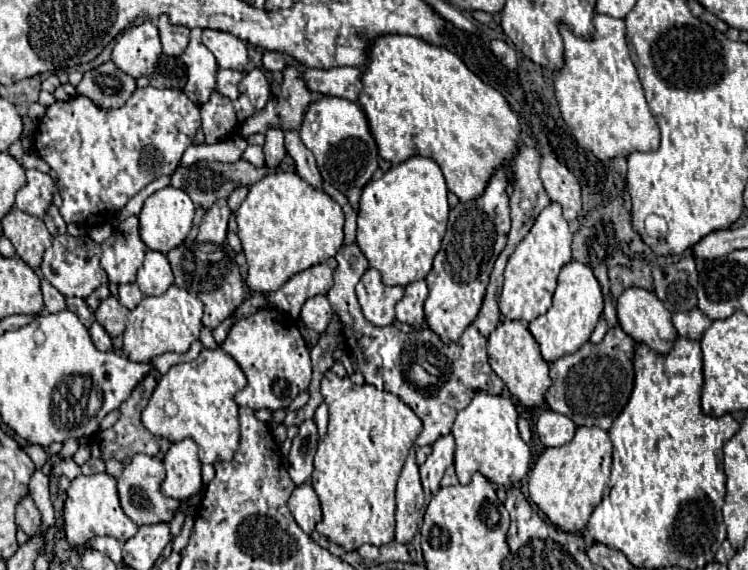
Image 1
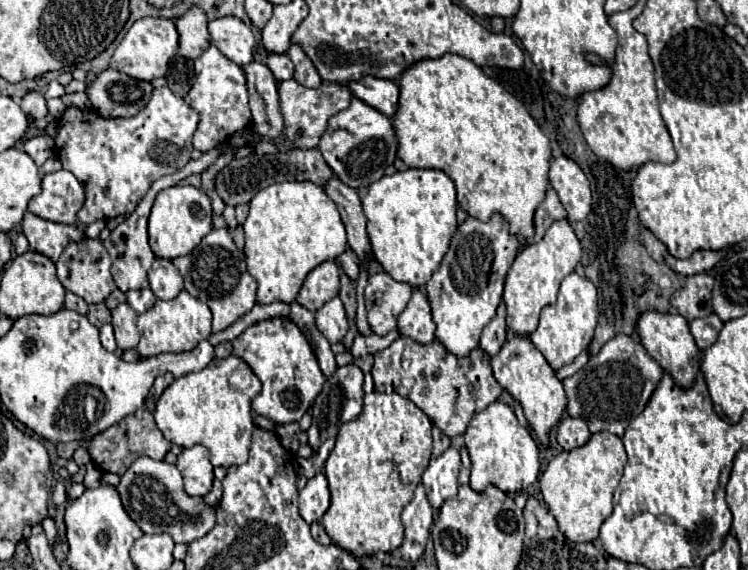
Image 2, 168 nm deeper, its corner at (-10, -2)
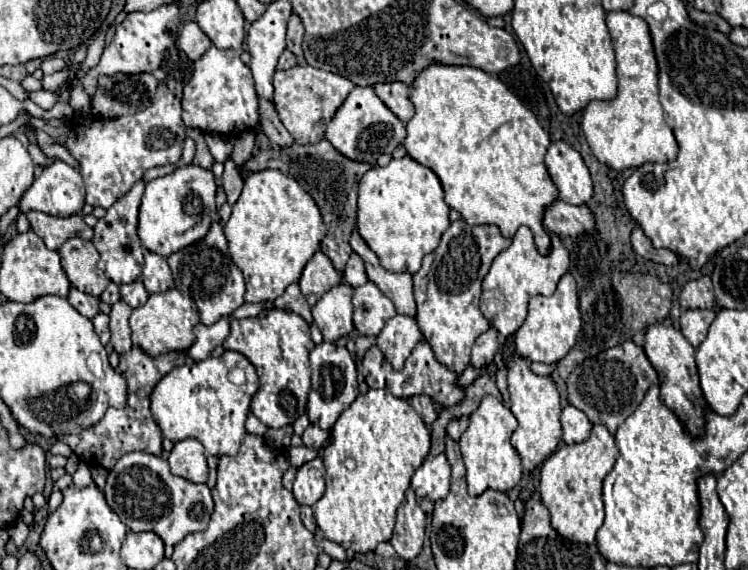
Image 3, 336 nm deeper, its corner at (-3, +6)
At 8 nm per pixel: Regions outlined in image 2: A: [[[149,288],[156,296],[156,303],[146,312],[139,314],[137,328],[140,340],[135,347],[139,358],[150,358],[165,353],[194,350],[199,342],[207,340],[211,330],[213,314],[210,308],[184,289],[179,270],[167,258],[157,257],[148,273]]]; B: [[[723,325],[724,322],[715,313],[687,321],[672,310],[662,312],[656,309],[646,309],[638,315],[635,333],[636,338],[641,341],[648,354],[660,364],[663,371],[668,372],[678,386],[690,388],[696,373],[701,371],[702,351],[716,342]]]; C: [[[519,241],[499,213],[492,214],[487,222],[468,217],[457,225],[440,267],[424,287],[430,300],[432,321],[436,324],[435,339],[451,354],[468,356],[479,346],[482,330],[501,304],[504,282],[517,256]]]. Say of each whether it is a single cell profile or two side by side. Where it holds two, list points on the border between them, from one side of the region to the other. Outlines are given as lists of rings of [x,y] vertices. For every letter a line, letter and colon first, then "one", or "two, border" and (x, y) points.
A: two, border (183, 289), (171, 299), (156, 299)
B: two, border (689, 321), (689, 331), (701, 351)
C: one

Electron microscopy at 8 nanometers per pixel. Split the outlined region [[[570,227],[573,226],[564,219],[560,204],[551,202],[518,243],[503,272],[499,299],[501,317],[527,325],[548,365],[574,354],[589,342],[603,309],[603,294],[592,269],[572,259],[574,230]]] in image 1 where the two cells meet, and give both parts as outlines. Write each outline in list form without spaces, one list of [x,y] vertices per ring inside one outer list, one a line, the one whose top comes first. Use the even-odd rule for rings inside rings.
[[[551,202],[538,214],[528,235],[518,243],[508,258],[503,272],[499,310],[505,321],[520,321],[527,325],[548,311],[560,269],[573,260],[571,247],[574,230],[570,230],[570,227],[573,226],[564,219],[558,202]]]
[[[574,259],[563,266],[558,276],[556,291],[553,292],[552,305],[545,314],[527,324],[544,361],[549,365],[559,358],[574,354],[585,342],[589,342],[594,326],[601,319],[602,309],[603,294],[592,269]]]

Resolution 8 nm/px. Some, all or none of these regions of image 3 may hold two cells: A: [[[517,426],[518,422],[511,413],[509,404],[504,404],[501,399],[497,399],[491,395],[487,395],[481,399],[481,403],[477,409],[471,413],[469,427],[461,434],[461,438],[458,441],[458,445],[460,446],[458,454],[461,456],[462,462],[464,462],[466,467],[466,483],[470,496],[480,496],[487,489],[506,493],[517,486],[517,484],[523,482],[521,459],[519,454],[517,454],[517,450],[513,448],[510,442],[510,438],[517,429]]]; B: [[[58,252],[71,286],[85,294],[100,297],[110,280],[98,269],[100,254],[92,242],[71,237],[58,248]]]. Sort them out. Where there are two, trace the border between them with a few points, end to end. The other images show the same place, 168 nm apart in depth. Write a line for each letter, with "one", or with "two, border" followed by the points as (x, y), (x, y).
A: one
B: one

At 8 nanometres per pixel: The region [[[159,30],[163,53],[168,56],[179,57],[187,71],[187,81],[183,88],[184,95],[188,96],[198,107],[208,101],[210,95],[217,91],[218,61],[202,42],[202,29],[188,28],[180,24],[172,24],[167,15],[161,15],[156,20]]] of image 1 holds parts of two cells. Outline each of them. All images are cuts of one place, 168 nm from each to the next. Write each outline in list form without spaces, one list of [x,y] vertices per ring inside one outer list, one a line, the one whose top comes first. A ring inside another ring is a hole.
[[[167,15],[158,17],[156,23],[163,53],[180,58],[188,47],[191,28],[180,24],[172,24]]]
[[[191,29],[188,47],[180,57],[187,71],[184,95],[198,107],[206,103],[210,95],[217,91],[217,70],[219,70],[216,57],[206,48],[201,37],[202,29]]]

